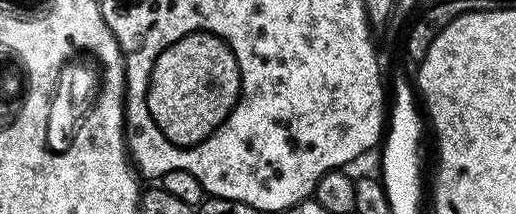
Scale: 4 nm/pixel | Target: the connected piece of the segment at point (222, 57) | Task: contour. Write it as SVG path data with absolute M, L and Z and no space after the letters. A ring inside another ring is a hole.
M191 32L158 55L146 101L157 128L174 145L190 148L223 124L239 99L240 68L229 45L211 32Z

